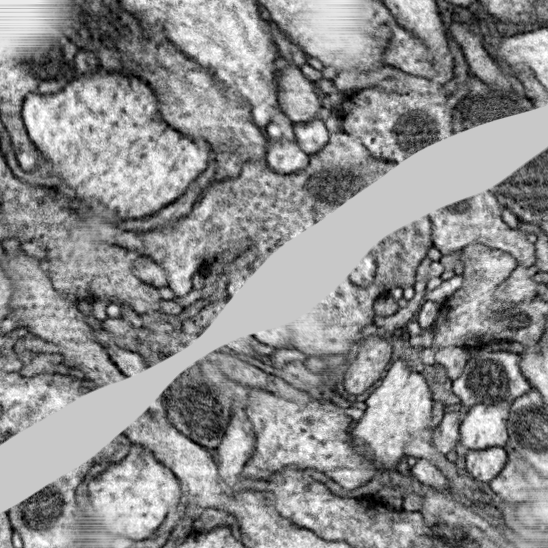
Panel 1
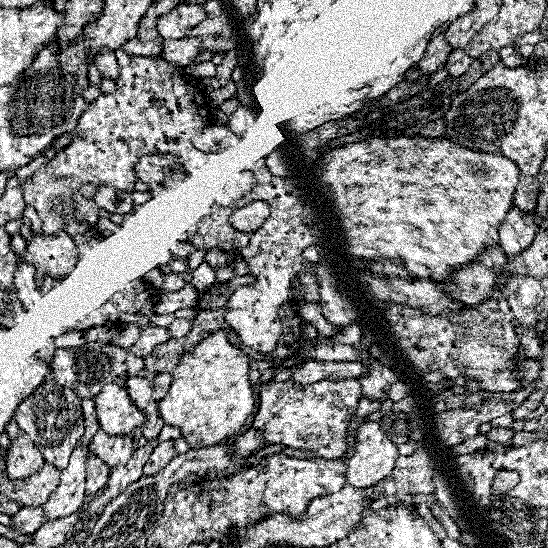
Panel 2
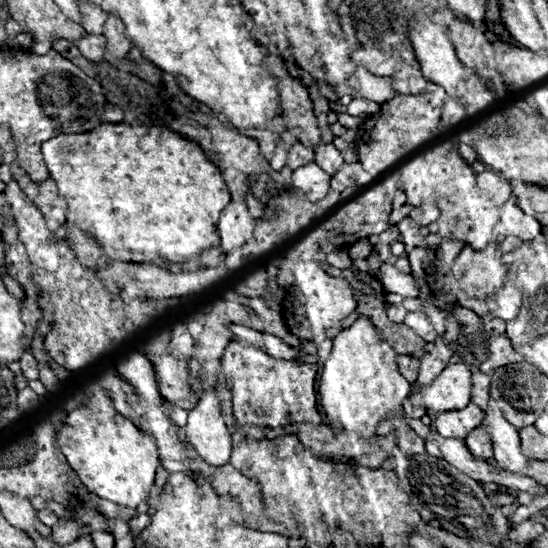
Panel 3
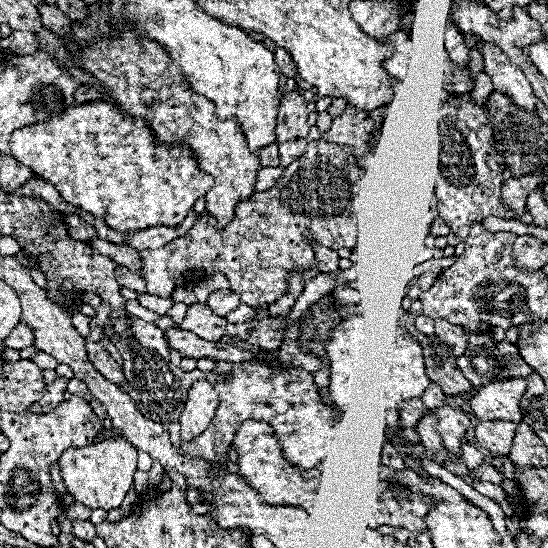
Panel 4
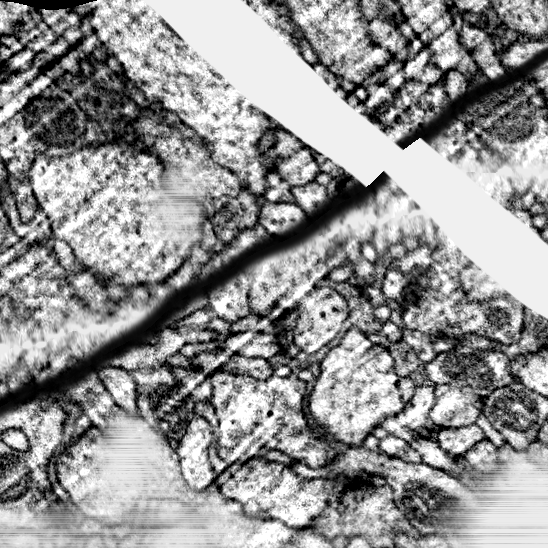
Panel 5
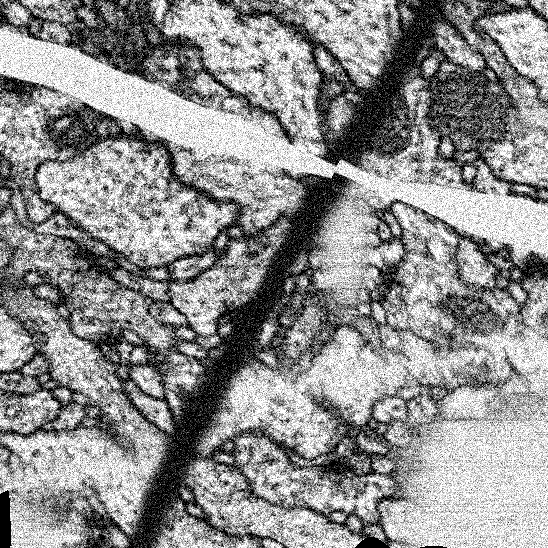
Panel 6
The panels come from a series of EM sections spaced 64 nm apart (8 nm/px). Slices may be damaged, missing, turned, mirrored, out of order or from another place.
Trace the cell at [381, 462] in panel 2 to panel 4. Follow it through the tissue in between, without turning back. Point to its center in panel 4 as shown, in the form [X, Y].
[196, 416]

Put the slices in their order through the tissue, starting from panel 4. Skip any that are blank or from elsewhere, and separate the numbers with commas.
4, 6, 1, 5, 2, 3

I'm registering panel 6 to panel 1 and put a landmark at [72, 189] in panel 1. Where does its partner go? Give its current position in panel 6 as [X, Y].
[82, 238]

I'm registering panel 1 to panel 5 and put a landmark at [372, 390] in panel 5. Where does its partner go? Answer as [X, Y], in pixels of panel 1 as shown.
[408, 419]

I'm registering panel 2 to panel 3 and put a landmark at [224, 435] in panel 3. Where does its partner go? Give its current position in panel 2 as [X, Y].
[354, 460]

